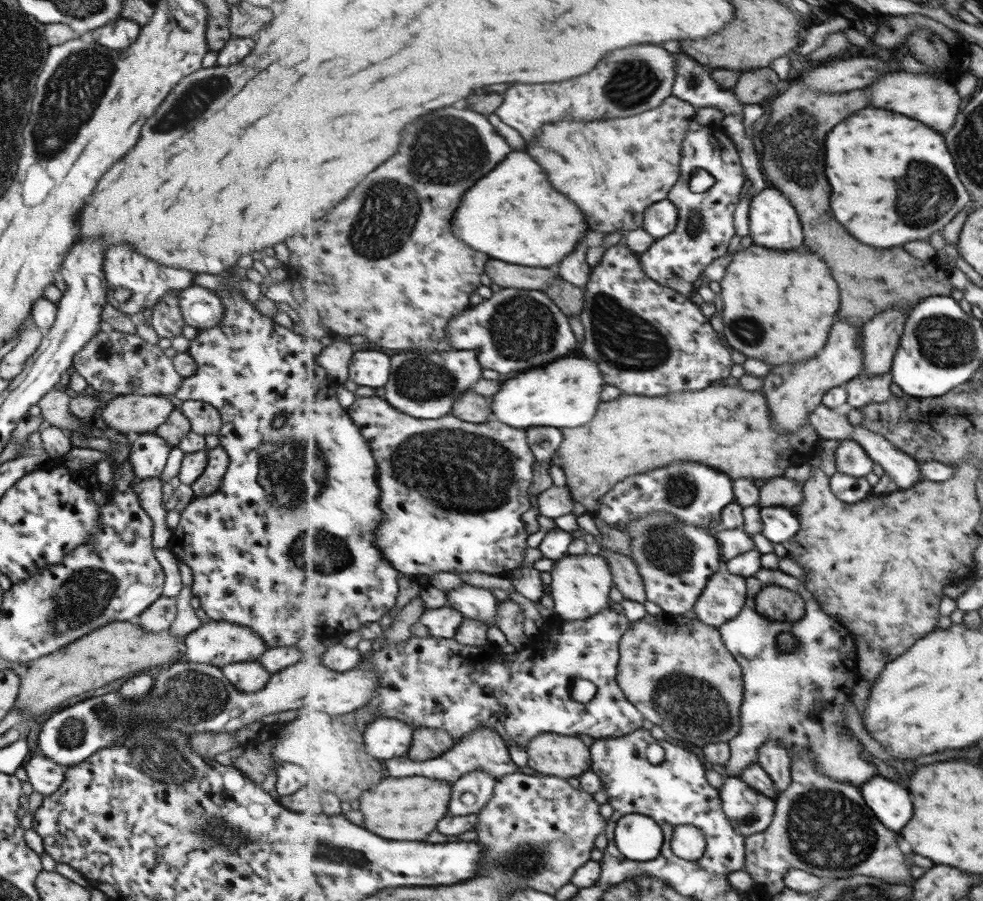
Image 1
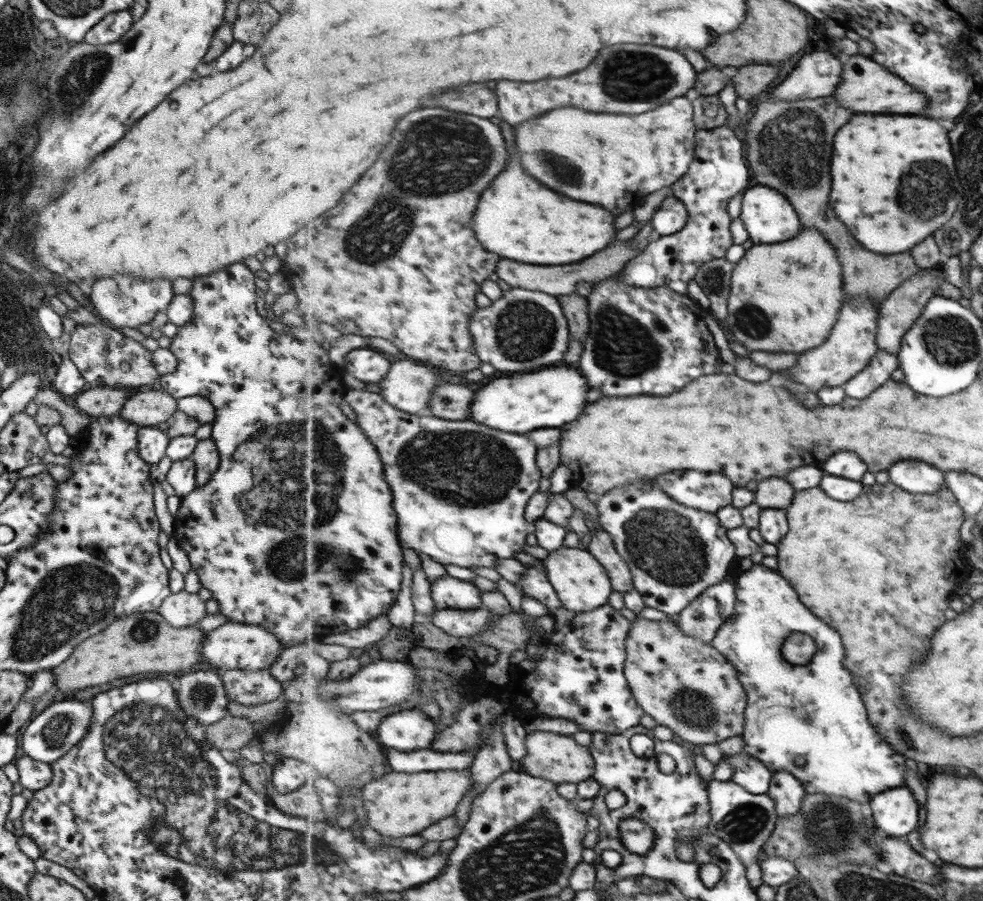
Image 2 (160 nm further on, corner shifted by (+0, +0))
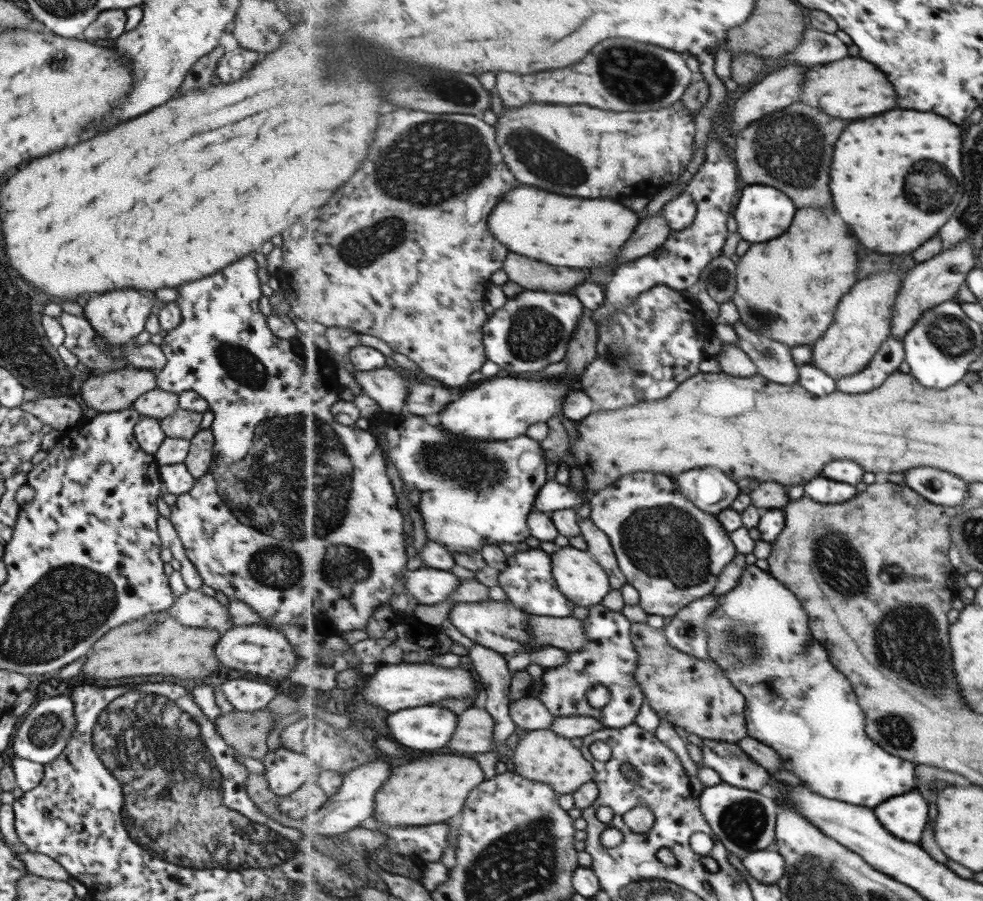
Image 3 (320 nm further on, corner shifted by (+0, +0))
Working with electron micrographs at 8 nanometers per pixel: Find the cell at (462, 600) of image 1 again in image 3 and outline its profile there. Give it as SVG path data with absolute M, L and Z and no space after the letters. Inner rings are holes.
M418 568L404 572L404 591L412 594L420 604L439 606L447 602L461 579L451 570L435 570L435 568Z

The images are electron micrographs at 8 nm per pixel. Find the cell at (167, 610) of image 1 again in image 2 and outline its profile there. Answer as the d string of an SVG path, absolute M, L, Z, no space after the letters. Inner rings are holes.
M185 591L170 592L155 612L172 627L187 627L208 620L204 601L197 593Z

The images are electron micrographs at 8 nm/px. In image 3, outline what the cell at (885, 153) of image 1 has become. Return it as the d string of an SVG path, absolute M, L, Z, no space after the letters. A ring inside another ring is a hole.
M891 110L885 112L881 116L875 118L865 118L861 122L853 122L845 134L841 134L841 142L837 142L837 150L835 150L835 162L833 162L833 178L831 178L831 186L833 186L833 198L835 198L835 206L841 212L841 216L845 218L845 222L849 222L849 226L853 226L853 232L859 236L859 240L883 254L913 254L922 244L931 240L933 236L937 236L937 232L949 222L949 218L953 216L955 208L959 206L963 192L965 192L965 174L963 174L963 130L953 124L951 120L933 114L933 112L917 112L917 110Z

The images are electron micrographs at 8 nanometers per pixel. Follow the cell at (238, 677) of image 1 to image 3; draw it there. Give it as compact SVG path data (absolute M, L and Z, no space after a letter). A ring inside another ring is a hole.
M243 678L227 679L220 687L225 699L235 710L247 713L264 709L278 693L272 683Z

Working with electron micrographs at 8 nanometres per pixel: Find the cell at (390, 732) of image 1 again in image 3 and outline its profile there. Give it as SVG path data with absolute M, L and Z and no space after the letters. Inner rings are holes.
M424 705L397 711L388 715L387 725L396 742L413 750L437 750L447 746L456 733L460 716L440 705Z

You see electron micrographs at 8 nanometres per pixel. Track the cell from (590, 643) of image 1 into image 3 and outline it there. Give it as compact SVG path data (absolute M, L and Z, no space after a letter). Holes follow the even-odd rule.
M595 605L589 608L589 615L584 619L584 629L589 639L587 646L583 650L567 650L567 663L544 670L537 698L556 717L588 716L601 720L606 727L611 728L635 724L646 702L636 675L640 654L632 639L632 622L621 611L615 612L607 606ZM597 685L607 686L611 691L611 702L603 710L593 710L587 702L587 690Z

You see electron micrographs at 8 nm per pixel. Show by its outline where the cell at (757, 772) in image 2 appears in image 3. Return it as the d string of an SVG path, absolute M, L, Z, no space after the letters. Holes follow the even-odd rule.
M701 738L704 766L716 770L733 786L759 792L772 780L771 773L755 762L737 743Z

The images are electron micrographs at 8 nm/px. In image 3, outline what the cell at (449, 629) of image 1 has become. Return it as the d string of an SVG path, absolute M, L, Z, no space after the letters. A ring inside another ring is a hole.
M491 600L480 603L458 602L451 608L450 613L452 624L464 636L475 643L492 648L504 656L532 650L530 641L533 641L533 634L528 625L531 617L530 612L517 608L509 600L503 602Z

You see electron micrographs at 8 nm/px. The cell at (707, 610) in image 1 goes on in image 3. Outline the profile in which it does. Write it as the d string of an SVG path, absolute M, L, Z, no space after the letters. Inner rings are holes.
M709 594L690 602L679 613L667 620L664 631L674 648L697 658L708 660L706 620L719 606L719 596Z

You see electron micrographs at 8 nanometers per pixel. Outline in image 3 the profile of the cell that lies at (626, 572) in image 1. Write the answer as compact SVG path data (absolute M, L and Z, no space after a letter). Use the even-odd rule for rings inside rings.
M579 517L579 524L582 528L582 535L588 544L588 552L607 571L612 588L619 590L622 586L627 585L629 583L628 578L620 568L610 536L601 530L590 517Z

